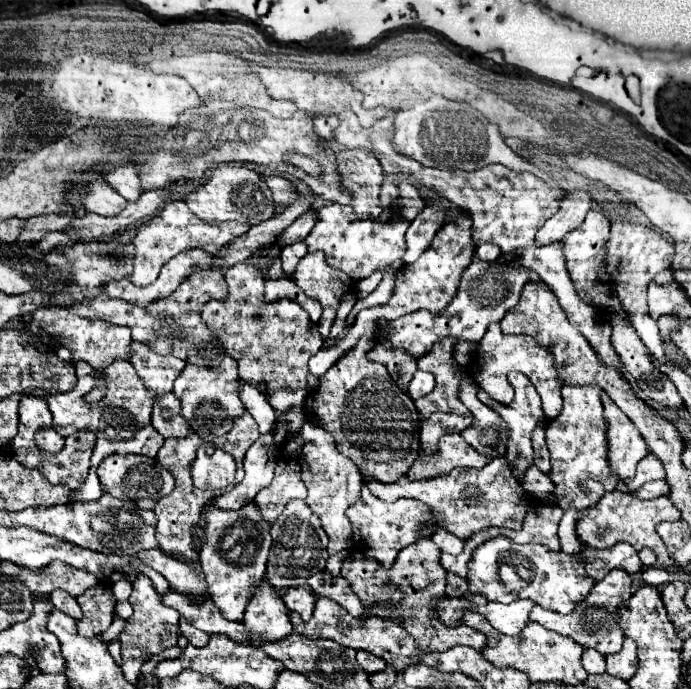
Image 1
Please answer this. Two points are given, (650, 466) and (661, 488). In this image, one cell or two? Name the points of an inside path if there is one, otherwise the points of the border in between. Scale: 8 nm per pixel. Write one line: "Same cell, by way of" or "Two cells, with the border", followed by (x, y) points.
Two cells, with the border (631, 492), (635, 491), (636, 489), (639, 489), (642, 485), (644, 485), (644, 483), (655, 480), (665, 480)

